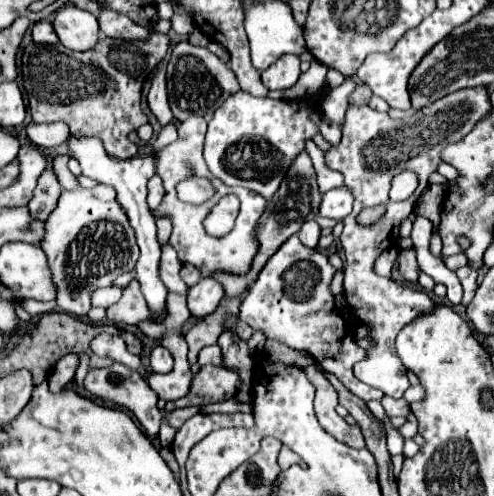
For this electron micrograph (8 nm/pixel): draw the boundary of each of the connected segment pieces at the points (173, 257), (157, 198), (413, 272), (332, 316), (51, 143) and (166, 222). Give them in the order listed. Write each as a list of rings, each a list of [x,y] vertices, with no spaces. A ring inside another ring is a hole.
[[[165,243],[165,247],[167,249],[163,249],[163,255],[161,255],[161,279],[169,291],[187,293],[187,285],[179,277],[181,261],[177,259],[177,251],[171,247],[171,243]]]
[[[154,175],[148,183],[148,196],[147,203],[151,210],[154,210],[158,207],[162,198],[164,196],[164,188],[162,184],[162,180],[158,175]]]
[[[407,249],[407,251],[401,251],[399,253],[399,271],[401,275],[407,279],[407,281],[417,281],[417,275],[419,275],[419,267],[417,267],[417,261],[415,261],[415,251],[413,249]]]
[[[293,235],[259,271],[257,281],[241,303],[239,319],[253,329],[261,329],[267,339],[277,339],[287,347],[307,351],[325,371],[337,375],[337,379],[359,399],[381,399],[383,391],[369,385],[353,385],[353,373],[349,371],[357,361],[363,361],[367,353],[355,343],[353,331],[335,307],[335,297],[329,287],[333,275],[335,267],[327,261],[327,257],[317,249],[303,247],[299,237]]]
[[[29,123],[27,135],[37,147],[57,147],[69,137],[69,127],[65,123]]]
[[[159,217],[159,219],[157,219],[157,239],[159,239],[161,245],[169,239],[171,229],[173,229],[173,227],[171,227],[171,219],[169,219],[169,217]]]

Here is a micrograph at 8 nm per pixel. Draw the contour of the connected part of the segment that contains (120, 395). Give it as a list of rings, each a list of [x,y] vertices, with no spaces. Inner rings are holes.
[[[115,363],[107,369],[91,369],[85,377],[85,389],[92,396],[113,401],[114,404],[121,405],[121,407],[127,407],[139,419],[139,423],[147,431],[147,435],[157,437],[161,419],[163,419],[161,411],[157,409],[157,395],[153,393],[153,389],[147,385],[147,381],[137,371],[131,371],[129,367],[123,367],[121,363]]]

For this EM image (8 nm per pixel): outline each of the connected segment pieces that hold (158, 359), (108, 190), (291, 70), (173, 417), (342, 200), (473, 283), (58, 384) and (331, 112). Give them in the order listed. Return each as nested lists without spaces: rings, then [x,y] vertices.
[[[157,345],[151,351],[151,369],[155,373],[167,373],[167,371],[173,369],[173,357],[171,357],[171,353],[165,347]]]
[[[109,185],[63,191],[55,211],[47,219],[47,235],[41,249],[49,259],[59,289],[57,305],[61,311],[75,317],[85,317],[89,313],[91,291],[111,285],[111,281],[123,273],[131,273],[137,261],[135,231],[117,203],[115,189]]]
[[[281,55],[271,67],[261,73],[261,81],[267,89],[287,89],[293,87],[299,79],[299,57]]]
[[[183,407],[183,409],[175,409],[175,411],[167,413],[165,419],[167,419],[169,425],[181,427],[189,417],[193,417],[193,415],[197,415],[197,413],[201,413],[201,407]]]
[[[337,187],[337,189],[331,189],[323,195],[323,201],[321,201],[321,207],[319,207],[319,213],[323,217],[331,217],[331,219],[345,219],[351,209],[353,209],[353,193],[349,187]]]
[[[467,265],[465,267],[461,267],[461,269],[457,269],[455,273],[457,273],[457,277],[461,279],[461,285],[463,285],[463,305],[467,305],[467,301],[473,297],[473,293],[475,293],[475,289],[477,289],[477,275],[475,273],[459,273],[459,271],[471,271]]]
[[[68,354],[61,358],[50,374],[50,390],[57,393],[64,389],[72,381],[78,366],[78,357],[75,354]]]
[[[345,79],[339,87],[333,87],[329,89],[323,97],[321,97],[321,107],[323,107],[323,113],[335,121],[335,123],[343,123],[343,115],[349,107],[349,93],[357,89],[357,83],[353,79]]]

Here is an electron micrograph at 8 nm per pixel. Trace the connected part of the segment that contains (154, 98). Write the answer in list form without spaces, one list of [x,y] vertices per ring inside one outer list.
[[[159,69],[157,73],[153,73],[151,79],[151,89],[147,95],[149,101],[149,109],[155,113],[155,117],[159,119],[161,125],[167,125],[173,121],[173,113],[169,109],[167,103],[167,87],[165,87],[165,69]]]

